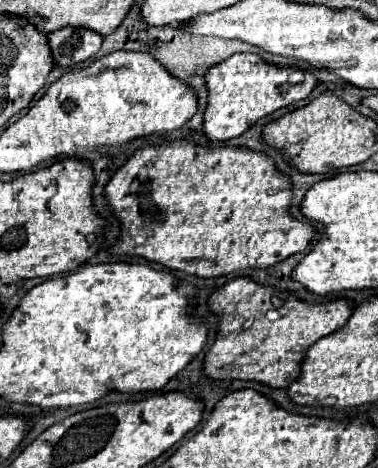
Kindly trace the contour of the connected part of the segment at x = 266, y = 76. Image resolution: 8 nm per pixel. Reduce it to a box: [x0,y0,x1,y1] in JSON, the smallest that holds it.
[203,53,317,141]

